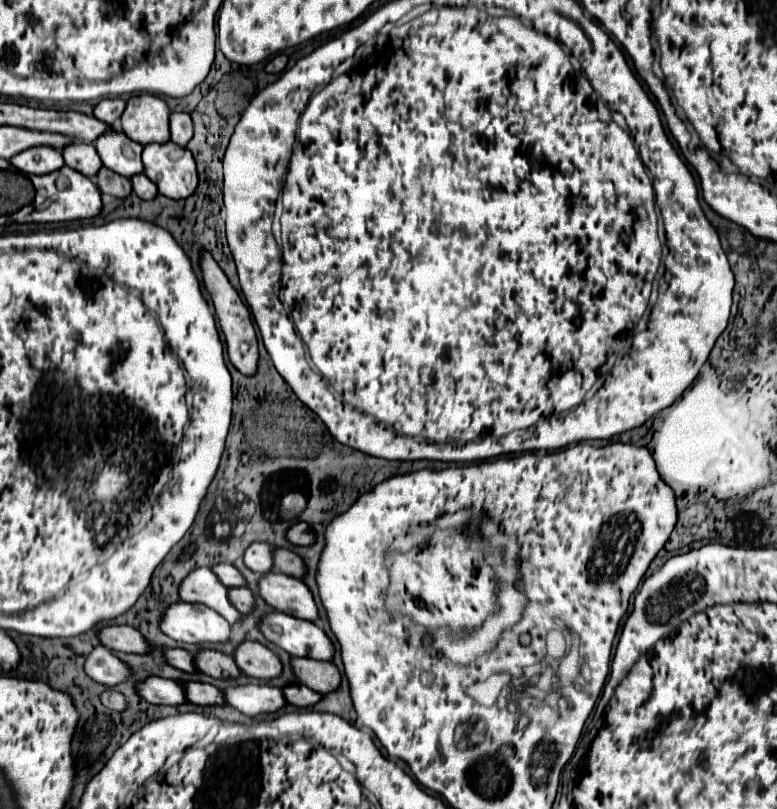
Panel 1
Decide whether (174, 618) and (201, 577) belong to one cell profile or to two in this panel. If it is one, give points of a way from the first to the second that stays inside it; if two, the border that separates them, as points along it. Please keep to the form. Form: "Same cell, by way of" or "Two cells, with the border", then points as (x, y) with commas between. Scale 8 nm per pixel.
Two cells, with the border (179, 601), (204, 604), (204, 606), (208, 606), (208, 608), (218, 612), (231, 625)

